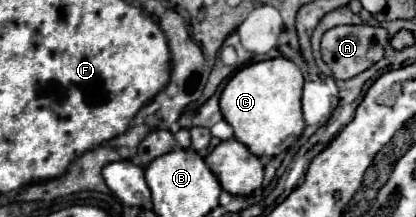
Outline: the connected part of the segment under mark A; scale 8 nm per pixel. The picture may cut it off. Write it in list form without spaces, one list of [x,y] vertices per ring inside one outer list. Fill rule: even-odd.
[[[336,26],[328,30],[322,38],[322,60],[328,64],[336,80],[348,80],[374,66],[378,60],[382,60],[388,40],[390,32],[382,26]]]

